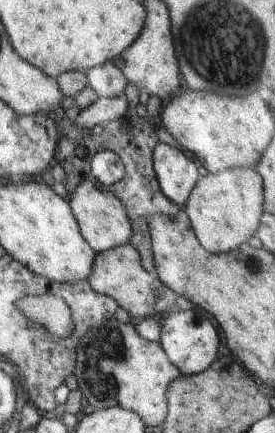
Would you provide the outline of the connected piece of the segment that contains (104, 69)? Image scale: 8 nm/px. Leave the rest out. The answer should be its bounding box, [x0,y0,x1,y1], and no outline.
[88,61,128,98]

